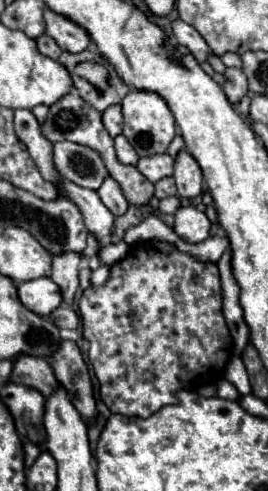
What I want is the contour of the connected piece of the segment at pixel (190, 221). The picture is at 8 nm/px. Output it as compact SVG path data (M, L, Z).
M195 206L179 208L173 218L175 218L173 230L179 238L183 238L183 242L193 242L195 244L195 242L203 242L209 236L211 222Z

